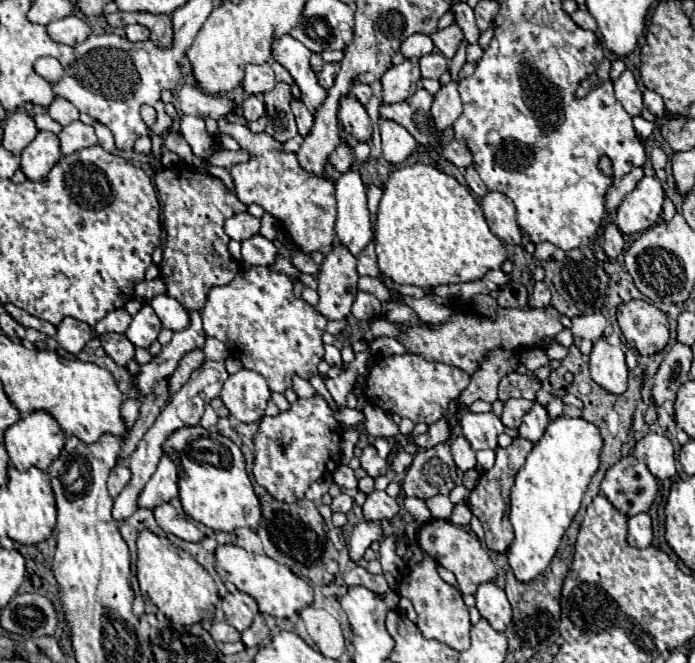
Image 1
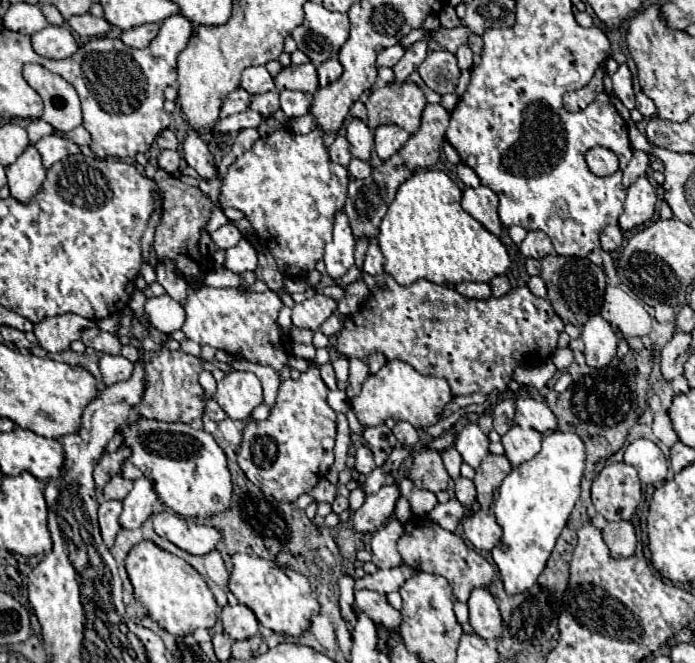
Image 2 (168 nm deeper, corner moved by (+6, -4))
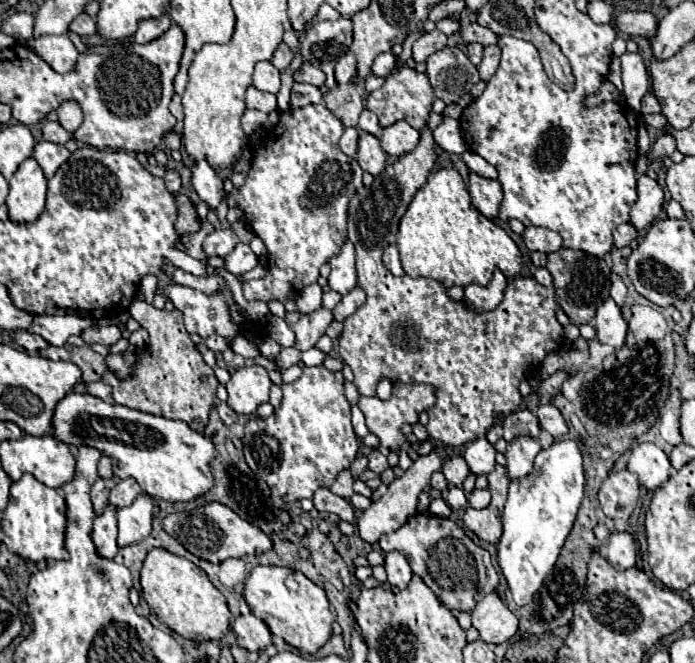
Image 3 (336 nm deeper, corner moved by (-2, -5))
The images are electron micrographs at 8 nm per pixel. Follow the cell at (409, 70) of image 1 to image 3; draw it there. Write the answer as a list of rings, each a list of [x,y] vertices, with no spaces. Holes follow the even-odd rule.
[[[432,30],[432,32],[422,34],[412,46],[412,58],[416,62],[424,62],[430,54],[442,50],[446,46],[446,40],[448,40],[446,34],[442,34],[440,30]]]

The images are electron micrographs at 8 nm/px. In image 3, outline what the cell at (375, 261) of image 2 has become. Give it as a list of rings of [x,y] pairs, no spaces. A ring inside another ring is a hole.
[[[392,244],[384,250],[384,264],[386,268],[394,274],[394,276],[402,276],[404,270],[402,270],[402,264],[400,264],[400,254],[398,254],[398,248]]]

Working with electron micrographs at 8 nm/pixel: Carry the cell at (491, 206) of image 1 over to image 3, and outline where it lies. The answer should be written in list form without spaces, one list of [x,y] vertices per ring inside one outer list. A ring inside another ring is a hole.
[[[470,172],[468,180],[468,192],[472,198],[472,204],[486,216],[486,218],[496,218],[498,216],[498,206],[502,202],[502,186],[498,180],[484,178],[480,174]]]

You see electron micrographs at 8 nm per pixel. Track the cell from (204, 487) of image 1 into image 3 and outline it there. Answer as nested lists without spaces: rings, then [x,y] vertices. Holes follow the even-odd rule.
[[[68,392],[56,404],[52,430],[54,436],[64,444],[78,448],[90,446],[112,458],[114,476],[136,478],[140,488],[152,498],[188,502],[208,492],[214,484],[210,476],[210,460],[214,458],[216,448],[186,422],[104,402],[86,392]]]

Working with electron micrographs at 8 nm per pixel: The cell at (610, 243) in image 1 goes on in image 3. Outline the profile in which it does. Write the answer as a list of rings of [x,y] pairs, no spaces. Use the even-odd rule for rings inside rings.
[[[620,224],[616,230],[614,230],[614,246],[616,248],[624,248],[628,244],[632,244],[636,240],[638,232],[632,224]]]

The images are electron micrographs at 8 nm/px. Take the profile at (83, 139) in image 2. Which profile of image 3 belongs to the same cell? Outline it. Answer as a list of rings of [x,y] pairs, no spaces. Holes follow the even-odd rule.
[[[44,120],[42,122],[42,136],[50,142],[58,142],[58,144],[64,144],[68,140],[72,140],[74,136],[70,132],[66,132],[58,122],[50,122],[50,120]]]

